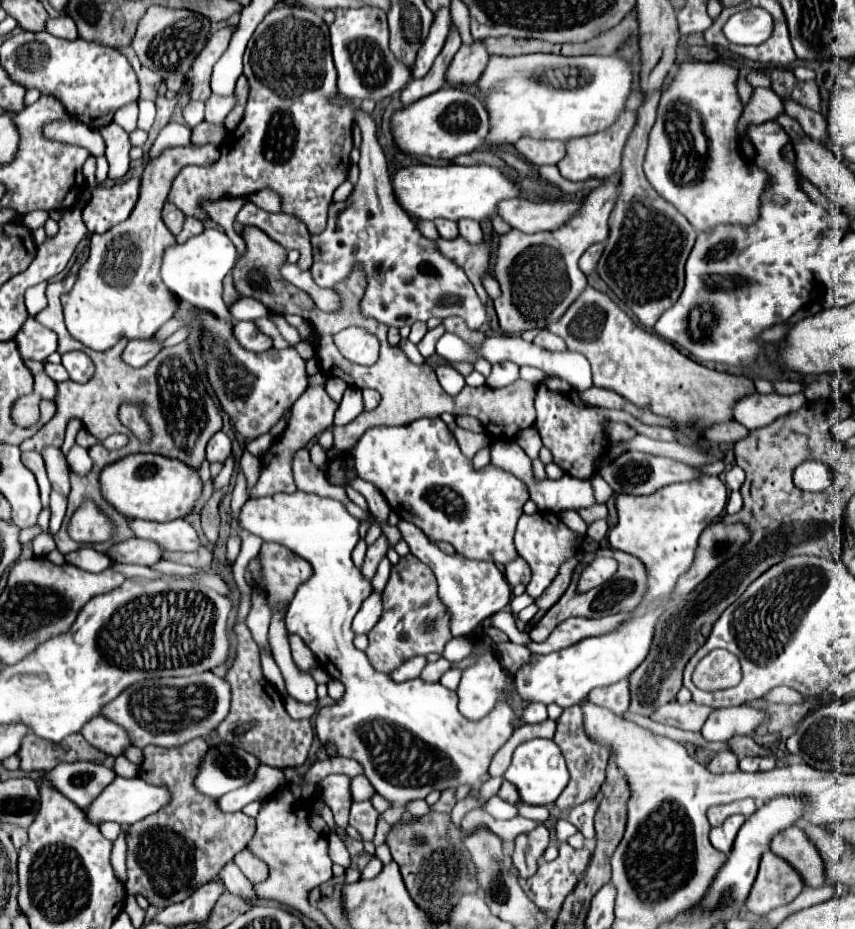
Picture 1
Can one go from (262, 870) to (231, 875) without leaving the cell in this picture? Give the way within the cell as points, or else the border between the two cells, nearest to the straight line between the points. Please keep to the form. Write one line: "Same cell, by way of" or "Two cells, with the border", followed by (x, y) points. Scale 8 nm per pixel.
Two cells, with the border (233, 862), (240, 868), (240, 871), (242, 871), (242, 873), (253, 884), (255, 884)

